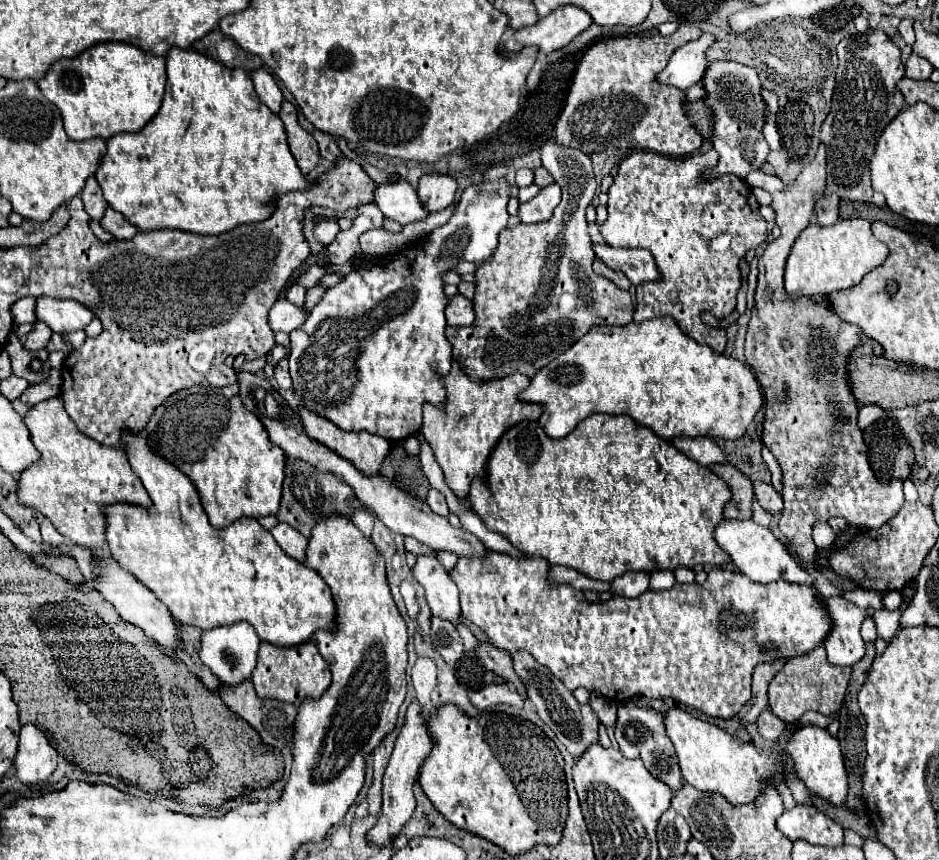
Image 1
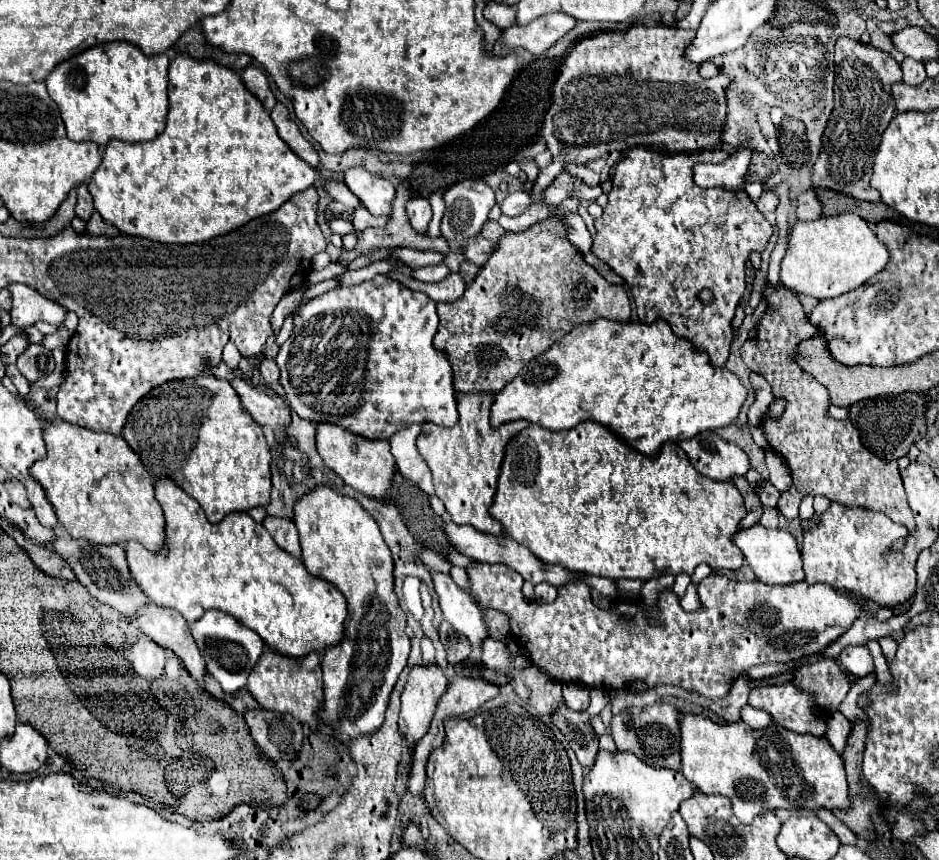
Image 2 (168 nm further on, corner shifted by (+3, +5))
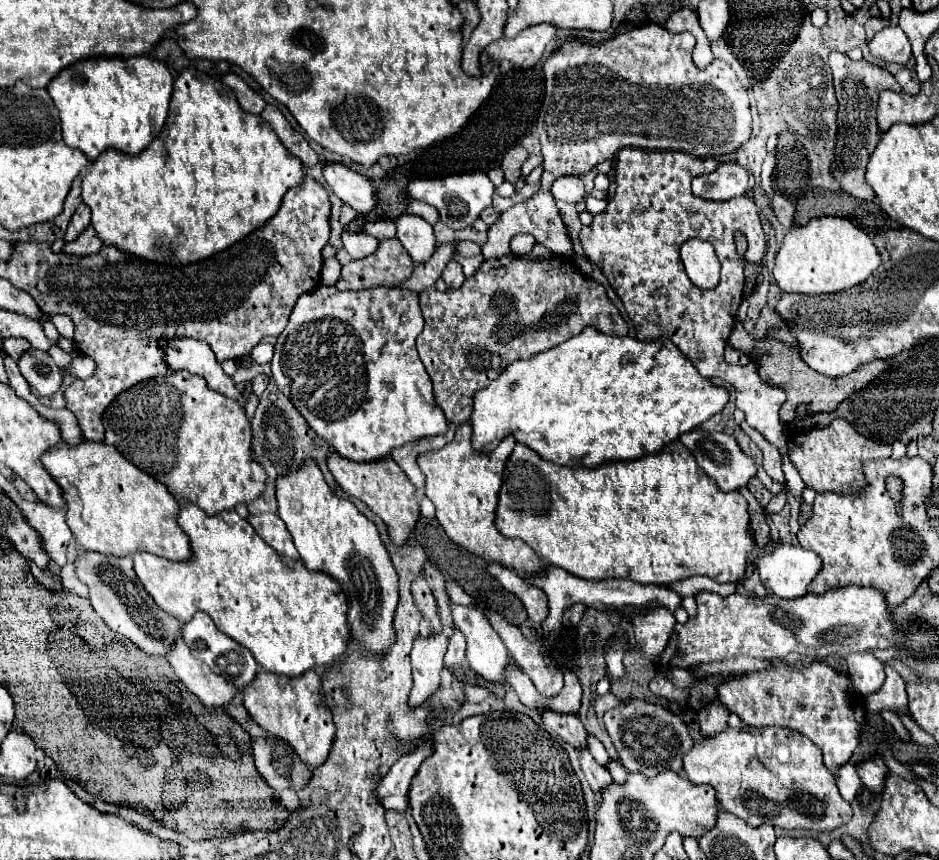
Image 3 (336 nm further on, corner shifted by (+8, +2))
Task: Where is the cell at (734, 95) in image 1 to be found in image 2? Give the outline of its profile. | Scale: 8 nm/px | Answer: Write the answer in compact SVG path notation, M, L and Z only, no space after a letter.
M741 145L733 155L729 155L727 161L719 163L719 165L715 165L715 163L699 163L699 165L695 165L695 169L693 169L695 171L695 183L699 187L721 187L721 189L727 189L727 191L743 189L749 161L751 161L751 147Z

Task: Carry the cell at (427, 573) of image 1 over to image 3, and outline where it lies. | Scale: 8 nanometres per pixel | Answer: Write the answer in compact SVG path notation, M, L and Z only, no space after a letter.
M452 602L450 612L456 628L466 636L466 658L470 668L488 682L504 682L502 670L510 656L486 616L482 616L482 612L476 608Z

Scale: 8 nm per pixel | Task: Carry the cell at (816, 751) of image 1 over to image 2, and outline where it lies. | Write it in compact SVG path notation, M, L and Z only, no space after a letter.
M683 715L681 717L681 773L707 795L723 795L733 803L735 817L749 825L761 813L775 809L851 809L849 785L845 779L843 759L829 745L827 739L815 735L801 735L787 731L783 727L765 727L751 729L747 723L727 723L719 725L701 715Z

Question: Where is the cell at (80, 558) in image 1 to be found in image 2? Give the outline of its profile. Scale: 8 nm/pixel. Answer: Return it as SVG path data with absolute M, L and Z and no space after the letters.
M59 537L55 539L53 547L71 565L71 569L75 571L75 577L89 589L89 593L97 601L119 611L123 617L127 617L127 621L135 621L139 607L149 605L149 599L145 599L145 593L141 593L139 585L133 581L129 573L129 565L125 561L125 549L121 545L107 547L107 545L95 545L89 541L81 541L81 539Z

